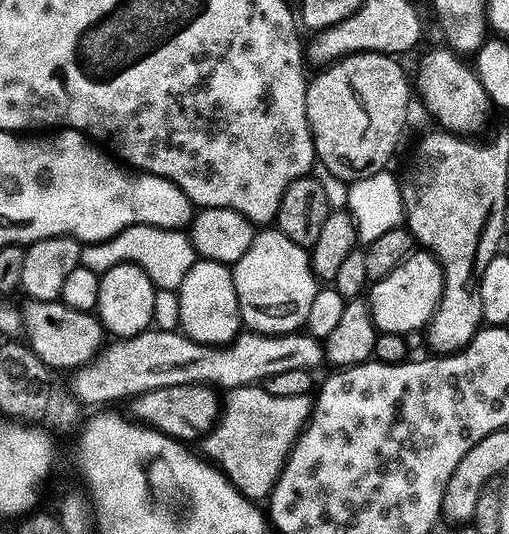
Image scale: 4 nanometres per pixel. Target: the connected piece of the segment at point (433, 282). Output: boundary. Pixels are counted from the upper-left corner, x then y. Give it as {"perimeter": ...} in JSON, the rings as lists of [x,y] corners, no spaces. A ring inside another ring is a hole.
{"perimeter":[[[416,250],[389,276],[375,281],[371,292],[371,312],[379,331],[408,338],[411,332],[423,333],[440,309],[440,299],[444,297],[444,271],[431,252]]]}

